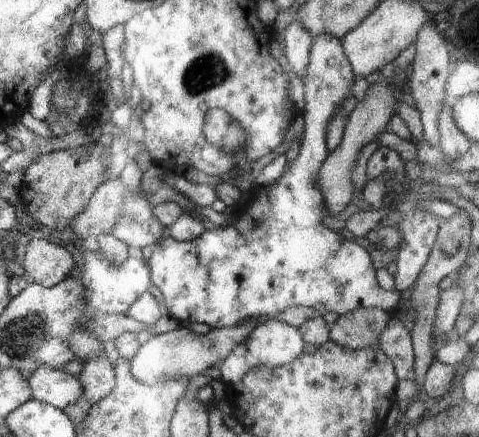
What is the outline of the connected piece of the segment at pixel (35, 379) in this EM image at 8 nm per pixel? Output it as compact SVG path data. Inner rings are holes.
M47 365L35 369L28 383L31 387L32 399L51 404L60 410L85 397L79 377Z

